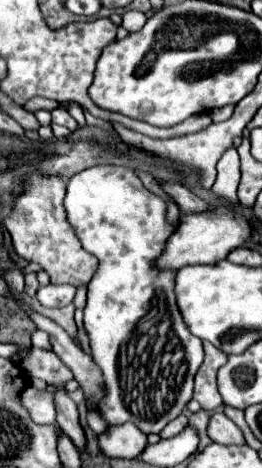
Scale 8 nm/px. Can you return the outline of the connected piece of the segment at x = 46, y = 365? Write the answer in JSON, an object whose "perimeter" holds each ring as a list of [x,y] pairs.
{"perimeter":[[[31,348],[29,354],[23,358],[21,362],[21,370],[29,376],[37,376],[41,380],[45,380],[47,384],[65,384],[69,380],[73,380],[71,370],[67,370],[67,366],[63,366],[61,358],[51,350],[51,348]]]}

